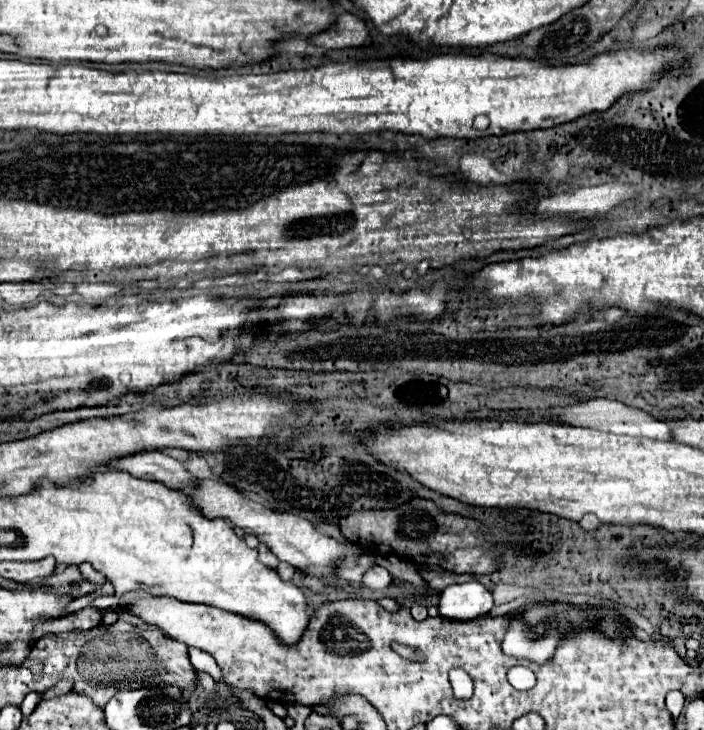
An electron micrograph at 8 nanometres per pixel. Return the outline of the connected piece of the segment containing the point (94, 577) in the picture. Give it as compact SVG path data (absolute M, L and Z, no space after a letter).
M82 564L82 566L80 566L80 574L82 574L90 584L104 584L104 582L106 582L106 578L104 578L98 570L94 570L92 564Z

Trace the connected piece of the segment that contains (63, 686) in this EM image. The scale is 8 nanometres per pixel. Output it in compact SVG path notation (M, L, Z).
M61 680L56 684L56 688L50 688L48 692L42 694L42 700L50 700L54 696L60 696L60 694L66 694L71 691L74 682L72 680Z

